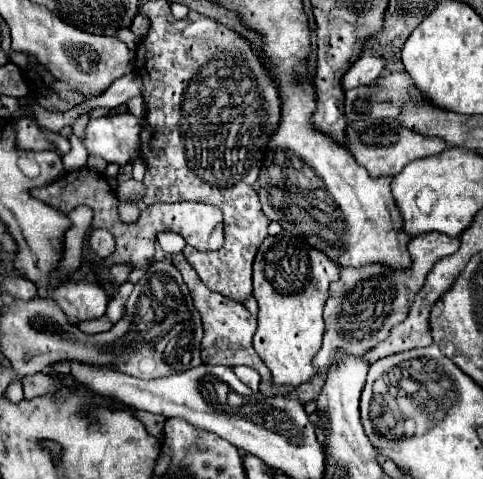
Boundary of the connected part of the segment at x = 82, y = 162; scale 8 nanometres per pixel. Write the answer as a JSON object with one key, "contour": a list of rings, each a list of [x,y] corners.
{"contour":[[[69,134],[69,144],[71,149],[68,154],[62,157],[65,170],[75,170],[75,168],[83,168],[87,166],[88,152],[83,148],[83,144],[79,144],[79,138],[75,134]]]}

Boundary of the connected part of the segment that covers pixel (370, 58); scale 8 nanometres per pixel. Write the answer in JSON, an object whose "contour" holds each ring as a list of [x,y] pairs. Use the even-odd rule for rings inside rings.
{"contour":[[[361,54],[359,60],[355,60],[355,64],[351,64],[351,68],[345,72],[341,86],[343,90],[351,90],[357,86],[367,86],[371,82],[375,82],[383,72],[383,60],[373,56],[373,54]]]}

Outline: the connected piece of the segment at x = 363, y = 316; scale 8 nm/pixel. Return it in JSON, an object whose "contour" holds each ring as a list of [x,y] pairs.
{"contour":[[[431,232],[409,240],[407,250],[411,254],[411,266],[407,270],[391,268],[387,264],[365,264],[359,268],[343,268],[341,278],[333,282],[329,288],[329,300],[323,310],[325,336],[323,336],[323,346],[315,356],[315,368],[317,368],[315,380],[309,380],[299,388],[279,388],[277,396],[293,396],[301,404],[315,400],[319,388],[323,386],[323,368],[327,368],[327,360],[335,356],[335,348],[347,348],[347,352],[359,354],[383,342],[389,336],[391,328],[403,322],[405,316],[409,314],[413,298],[419,292],[419,288],[425,284],[425,278],[429,270],[435,266],[435,262],[445,256],[451,256],[459,248],[459,244],[461,244],[459,236]]]}

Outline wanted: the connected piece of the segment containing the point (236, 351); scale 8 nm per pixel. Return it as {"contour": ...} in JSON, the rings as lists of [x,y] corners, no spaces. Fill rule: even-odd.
{"contour":[[[175,254],[173,256],[173,264],[175,268],[181,272],[183,282],[187,284],[195,308],[201,312],[201,320],[203,320],[203,328],[205,328],[205,336],[203,336],[203,344],[201,344],[201,360],[203,364],[221,364],[221,366],[249,366],[253,370],[257,370],[261,374],[261,394],[265,396],[275,396],[277,388],[271,388],[271,372],[265,366],[265,362],[259,358],[259,354],[253,348],[253,334],[257,330],[257,318],[251,316],[247,312],[247,308],[235,300],[227,300],[225,296],[221,296],[219,292],[211,292],[197,276],[197,272],[191,268],[191,264],[185,260],[183,254]]]}

